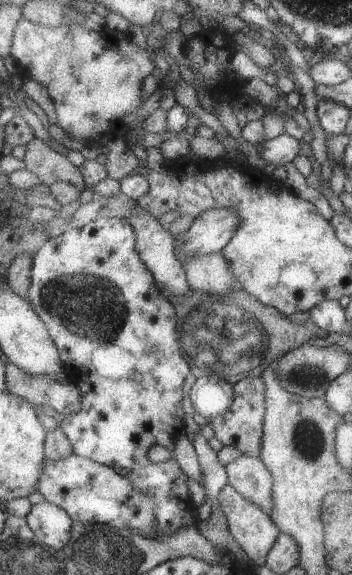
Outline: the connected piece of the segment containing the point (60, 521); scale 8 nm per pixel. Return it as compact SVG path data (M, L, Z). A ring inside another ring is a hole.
M47 500L37 503L26 516L39 540L55 550L64 549L72 537L73 517Z

